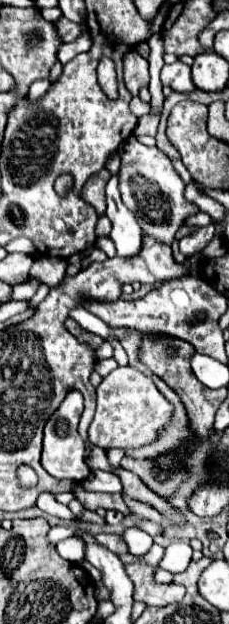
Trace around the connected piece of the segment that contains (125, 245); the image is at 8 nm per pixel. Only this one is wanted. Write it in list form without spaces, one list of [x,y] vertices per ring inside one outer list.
[[[114,173],[106,185],[106,201],[108,209],[106,215],[112,221],[110,239],[116,245],[116,255],[122,259],[136,257],[142,251],[142,231],[138,229],[138,221],[126,209],[120,199],[120,173]]]

